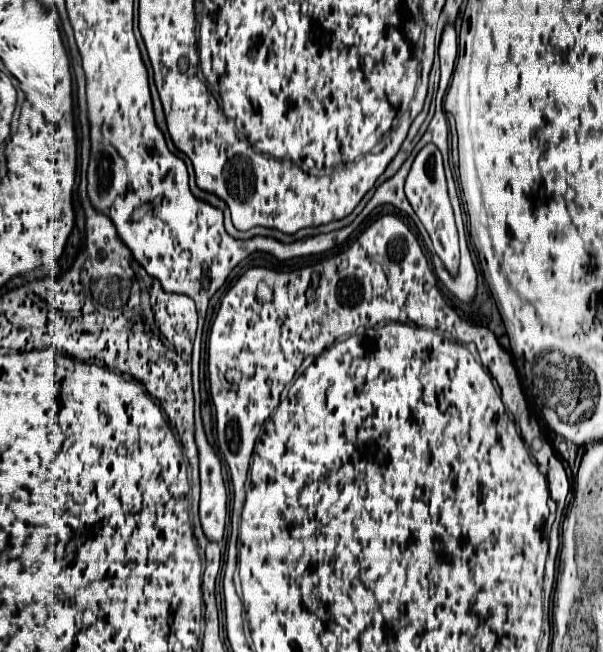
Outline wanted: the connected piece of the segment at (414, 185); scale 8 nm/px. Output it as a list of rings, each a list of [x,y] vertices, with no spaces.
[[[427,144],[415,158],[411,172],[407,176],[405,182],[405,194],[409,204],[413,206],[415,214],[419,216],[419,220],[423,222],[425,230],[429,232],[435,252],[437,256],[443,260],[445,268],[451,274],[457,274],[459,268],[459,242],[457,242],[457,228],[455,228],[455,220],[453,220],[453,208],[449,204],[449,196],[447,196],[447,182],[445,182],[445,172],[443,172],[443,162],[441,162],[441,152],[437,150],[437,146]]]

